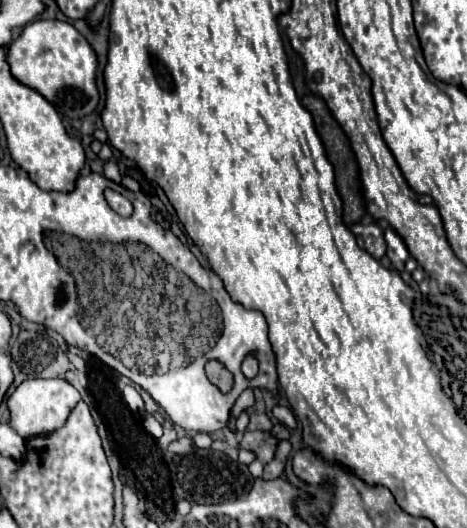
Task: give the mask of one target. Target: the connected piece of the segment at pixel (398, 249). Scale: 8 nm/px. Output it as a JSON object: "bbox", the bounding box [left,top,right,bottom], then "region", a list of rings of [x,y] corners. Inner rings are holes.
{"bbox":[385,228,409,270],"region":[[[387,228],[385,230],[385,240],[387,240],[387,256],[391,258],[393,266],[397,270],[403,268],[403,262],[409,258],[409,250],[407,250],[403,238],[393,228]]]}

